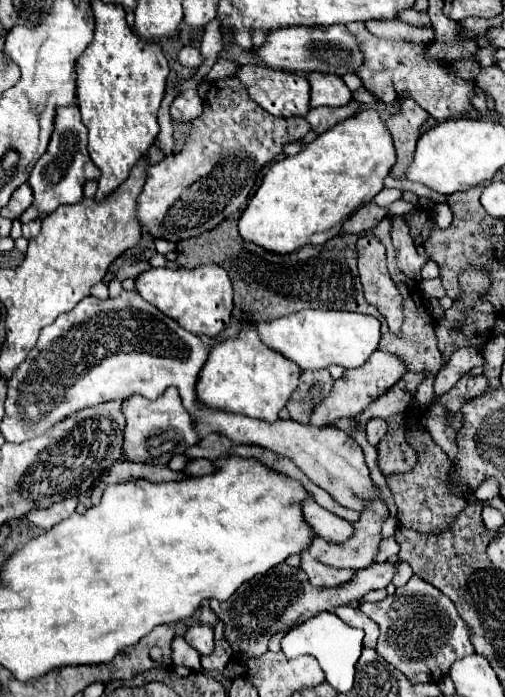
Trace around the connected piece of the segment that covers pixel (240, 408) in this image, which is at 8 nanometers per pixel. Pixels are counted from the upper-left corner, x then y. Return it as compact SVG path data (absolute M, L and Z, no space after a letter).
M250 327L228 341L222 341L222 345L212 345L208 361L200 371L198 397L210 409L276 421L290 393L298 387L300 373L302 369L294 361L264 345L260 335Z

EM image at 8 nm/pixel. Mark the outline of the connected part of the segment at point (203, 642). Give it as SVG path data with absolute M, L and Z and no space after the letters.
M194 623L184 639L188 641L190 647L194 647L200 655L210 655L212 649L214 649L214 633L212 633L212 627L210 625L200 625L200 623Z

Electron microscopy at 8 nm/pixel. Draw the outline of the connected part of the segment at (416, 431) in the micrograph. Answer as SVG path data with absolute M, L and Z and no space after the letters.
M410 427L406 429L406 443L416 451L418 461L412 471L408 473L396 473L388 475L386 483L394 495L396 507L398 507L398 521L402 527L414 529L420 535L430 535L430 533L444 533L450 529L454 517L464 511L468 501L460 495L454 493L452 485L448 485L448 475L450 475L450 459L448 455L432 441L428 431L424 427Z

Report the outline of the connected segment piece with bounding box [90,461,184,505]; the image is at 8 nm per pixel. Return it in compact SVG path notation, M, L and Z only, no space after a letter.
M116 461L108 473L98 481L98 485L92 489L90 493L90 501L92 505L98 505L100 503L100 497L102 497L102 491L106 485L110 483L126 483L126 481L134 481L134 479L146 479L146 481L154 481L154 483L160 483L160 481L176 481L176 479L182 479L184 473L174 473L174 471L168 471L166 467L152 467L152 465L144 465L144 463L130 463L130 461Z

